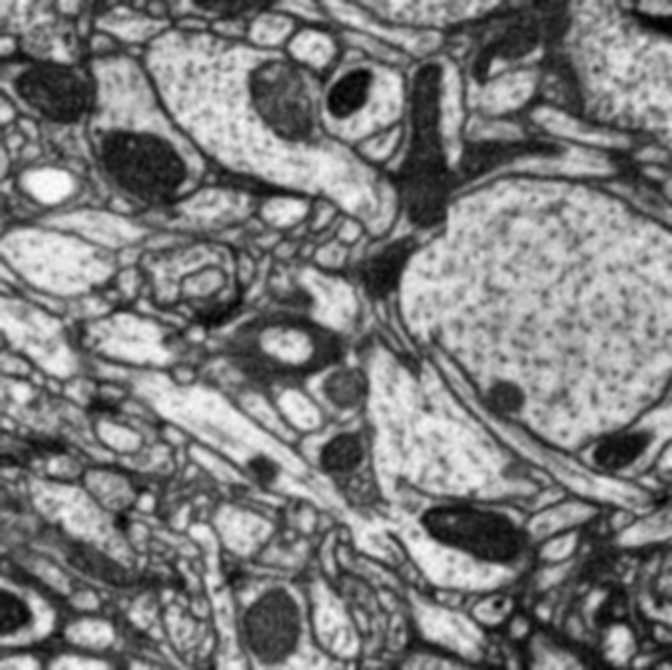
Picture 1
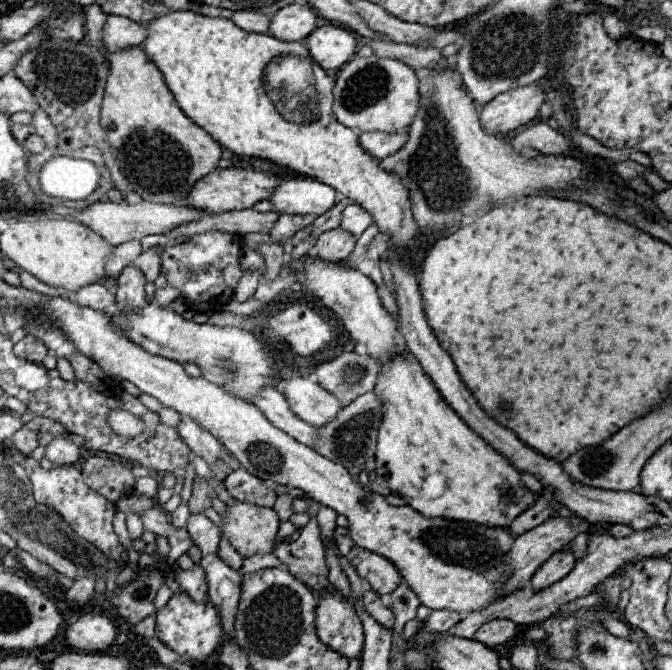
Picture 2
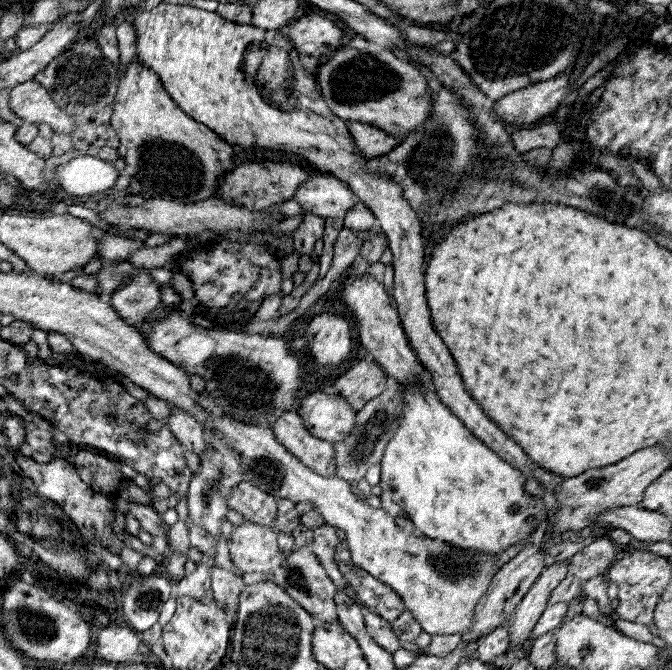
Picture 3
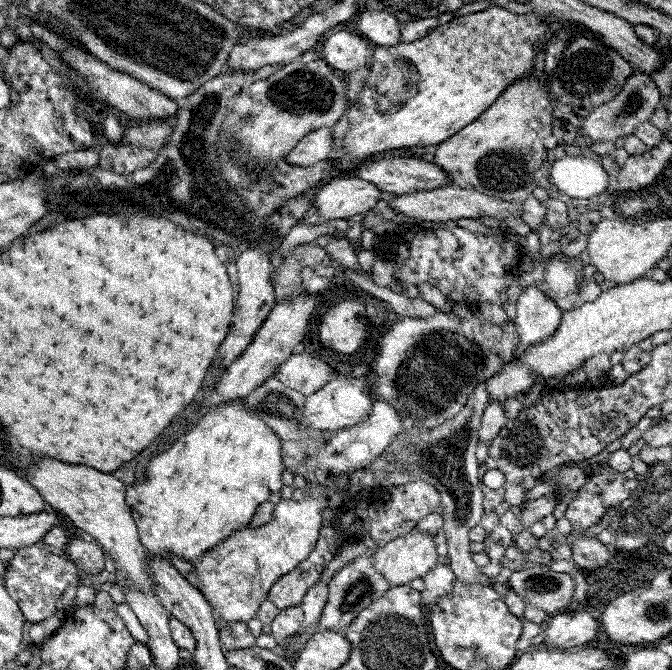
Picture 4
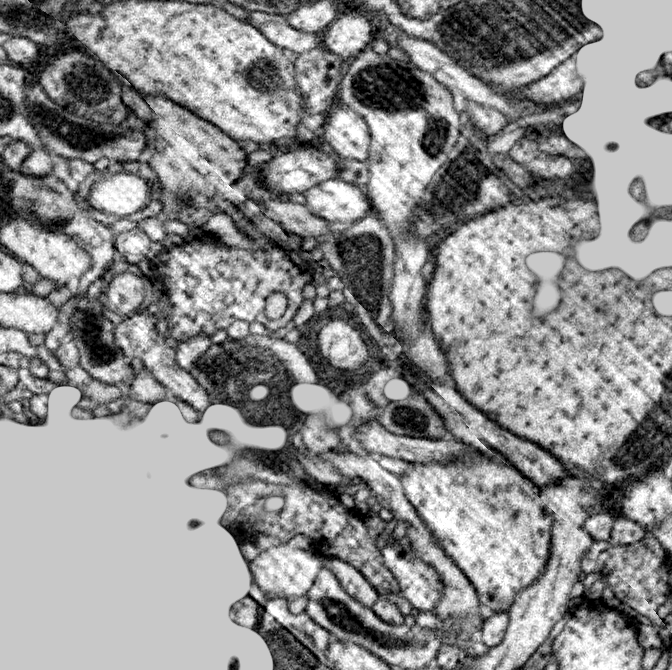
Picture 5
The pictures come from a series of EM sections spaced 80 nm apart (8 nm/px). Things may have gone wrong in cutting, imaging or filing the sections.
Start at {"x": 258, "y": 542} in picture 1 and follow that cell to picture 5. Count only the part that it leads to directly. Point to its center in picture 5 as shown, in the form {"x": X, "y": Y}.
{"x": 285, "y": 572}

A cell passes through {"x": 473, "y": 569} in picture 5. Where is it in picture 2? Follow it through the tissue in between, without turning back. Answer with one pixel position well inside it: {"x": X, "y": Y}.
{"x": 426, "y": 453}

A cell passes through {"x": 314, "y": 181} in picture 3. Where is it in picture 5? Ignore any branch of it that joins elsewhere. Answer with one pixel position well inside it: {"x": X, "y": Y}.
{"x": 335, "y": 201}

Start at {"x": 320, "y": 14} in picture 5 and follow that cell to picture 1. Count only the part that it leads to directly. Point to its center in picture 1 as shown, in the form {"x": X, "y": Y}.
{"x": 267, "y": 29}

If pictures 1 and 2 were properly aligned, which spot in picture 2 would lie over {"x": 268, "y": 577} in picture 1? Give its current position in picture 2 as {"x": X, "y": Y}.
{"x": 269, "y": 566}

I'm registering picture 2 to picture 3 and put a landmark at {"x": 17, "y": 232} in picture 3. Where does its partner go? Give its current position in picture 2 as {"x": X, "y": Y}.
{"x": 21, "y": 243}

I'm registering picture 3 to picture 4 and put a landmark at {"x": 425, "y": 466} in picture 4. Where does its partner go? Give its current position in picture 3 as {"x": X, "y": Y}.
{"x": 250, "y": 472}

